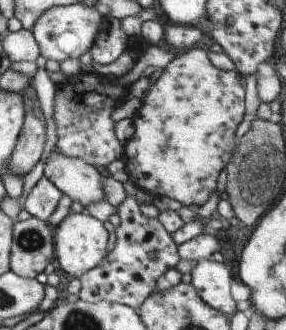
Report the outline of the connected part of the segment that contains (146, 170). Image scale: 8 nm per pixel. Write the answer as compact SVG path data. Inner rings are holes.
M192 48L175 57L147 90L145 100L133 118L134 136L123 148L129 180L154 197L168 196L187 207L198 208L206 204L217 191L220 172L227 168L238 148L236 128L245 115L245 86L245 77L236 70L225 71L214 66L202 48Z

